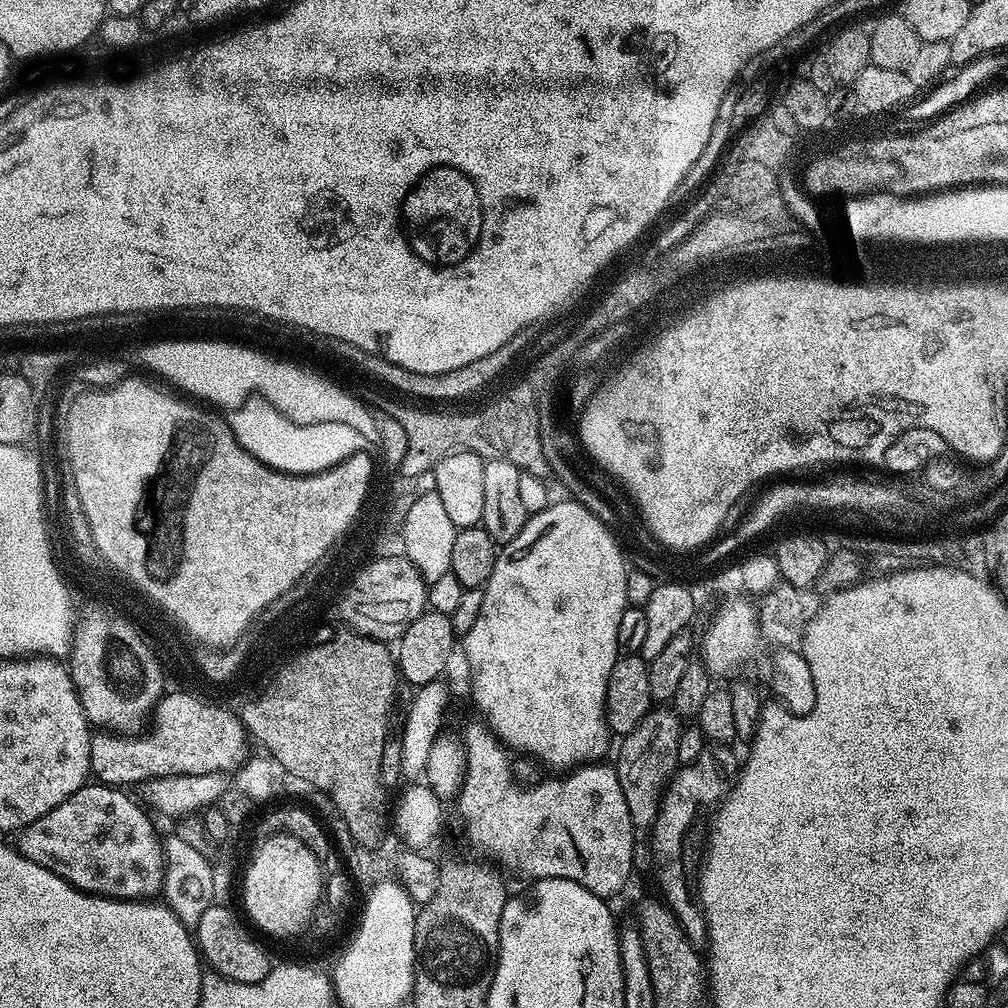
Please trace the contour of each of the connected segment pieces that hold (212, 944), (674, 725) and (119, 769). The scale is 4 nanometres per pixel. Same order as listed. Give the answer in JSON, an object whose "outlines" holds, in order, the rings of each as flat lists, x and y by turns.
{"outlines":[[[216,902,206,910,194,927,197,949,211,971,234,981,235,984,260,984,262,978,274,967,268,952,244,929,245,921,235,916,228,908]],[[656,706,646,714,646,718,642,718,642,722,638,722,638,726,634,726,634,730,630,730,628,736,619,741,620,753,616,756,614,767,620,779,622,794,626,798,626,807,630,810,632,826,637,830,651,829,660,809,660,797,671,781,668,779,671,776,673,779,677,771,681,727,681,717,671,707]],[[179,690,156,703,156,725,152,732,127,738,107,730,92,737,91,775,101,784,128,786,172,775,214,775,235,773,250,756,250,737,243,720,230,709,215,712,195,697,192,690]]]}

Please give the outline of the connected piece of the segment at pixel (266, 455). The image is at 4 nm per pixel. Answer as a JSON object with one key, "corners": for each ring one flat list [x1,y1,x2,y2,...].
{"corners":[[250,398,240,407,231,409,226,419,237,442,267,468,275,468,277,472,290,472,294,476,311,476,313,472,326,471,326,446,318,446,318,436,316,446,310,446,316,450,304,450,306,446,300,446,300,434,292,434,295,423,287,420,265,400]]}

